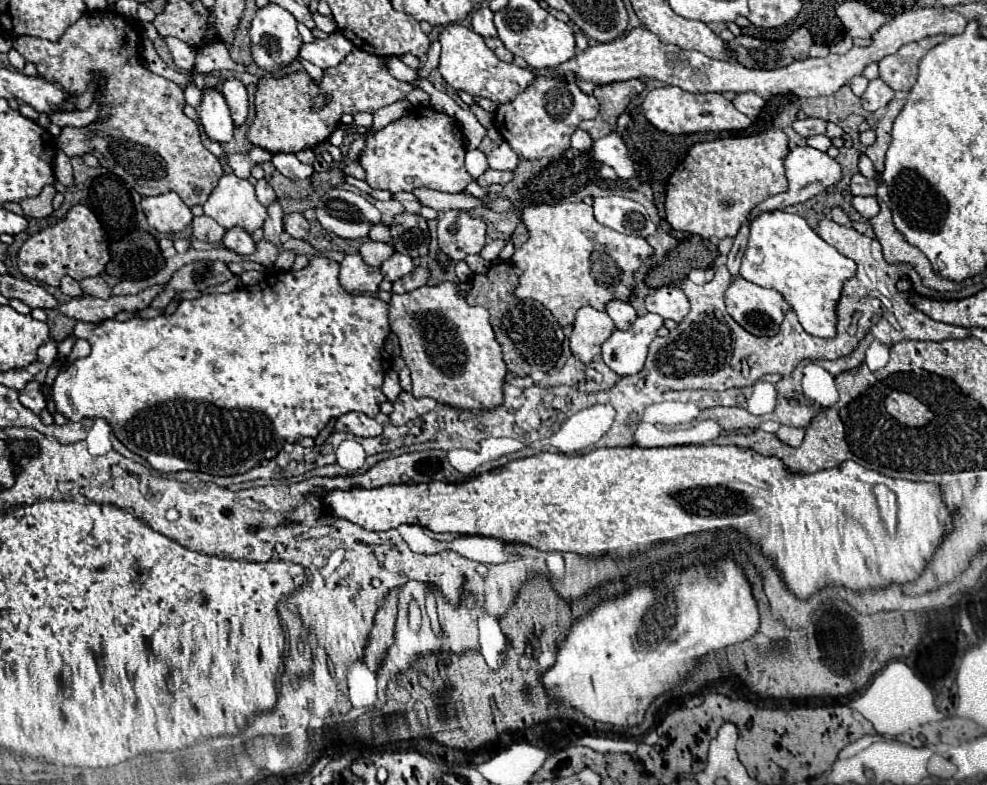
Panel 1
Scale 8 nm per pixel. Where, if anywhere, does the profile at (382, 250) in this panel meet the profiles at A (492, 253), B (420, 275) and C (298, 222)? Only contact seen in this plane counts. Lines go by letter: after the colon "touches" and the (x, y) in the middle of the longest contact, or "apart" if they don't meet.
A: apart
B: apart
C: apart

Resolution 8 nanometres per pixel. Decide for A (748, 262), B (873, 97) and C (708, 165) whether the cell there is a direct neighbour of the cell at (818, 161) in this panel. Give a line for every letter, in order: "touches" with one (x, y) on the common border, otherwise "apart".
A: touches (767, 211)
B: apart
C: touches (778, 192)

